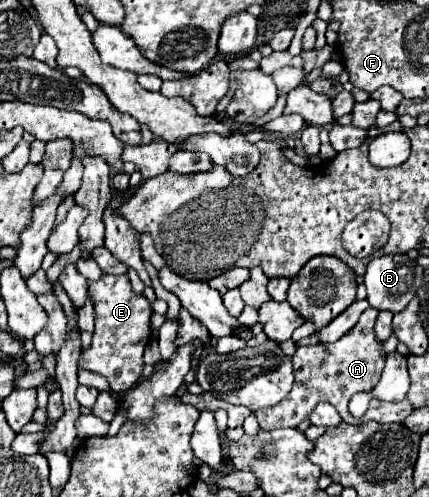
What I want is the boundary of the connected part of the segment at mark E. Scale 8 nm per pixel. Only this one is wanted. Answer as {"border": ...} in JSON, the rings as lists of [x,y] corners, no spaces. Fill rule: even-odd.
{"border":[[[102,275],[100,281],[90,281],[88,289],[94,297],[96,327],[90,347],[86,347],[78,359],[78,367],[104,375],[114,393],[124,393],[138,383],[144,369],[142,355],[152,333],[150,303],[144,295],[132,291],[128,275]]]}

